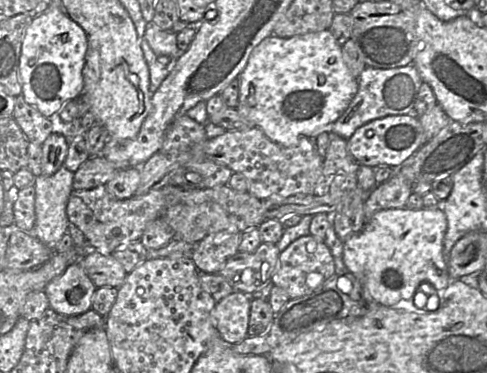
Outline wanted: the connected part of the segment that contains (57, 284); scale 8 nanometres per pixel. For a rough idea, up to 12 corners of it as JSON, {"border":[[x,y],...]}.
{"border":[[76,262],[44,291],[51,309],[75,316],[91,309],[96,288]]}

